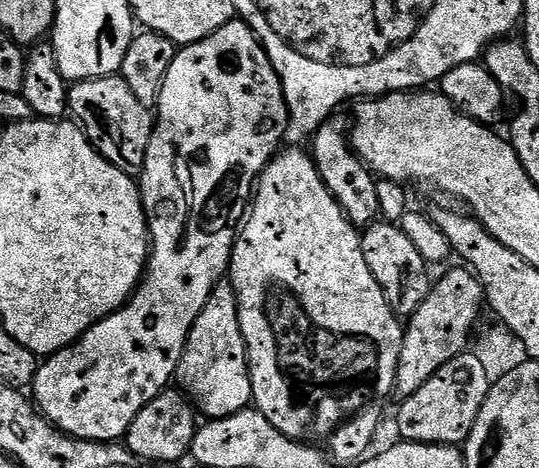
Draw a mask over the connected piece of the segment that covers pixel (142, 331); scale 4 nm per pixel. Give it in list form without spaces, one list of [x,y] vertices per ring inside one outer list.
[[[241,19],[229,21],[222,29],[217,29],[215,33],[208,35],[202,41],[179,48],[175,52],[172,67],[168,67],[168,75],[164,79],[162,90],[158,93],[154,133],[148,143],[144,171],[140,178],[142,206],[146,212],[146,224],[150,226],[150,255],[146,263],[144,280],[135,289],[134,296],[122,308],[95,323],[73,345],[69,345],[67,349],[61,349],[58,353],[49,354],[39,364],[38,374],[34,377],[32,386],[32,397],[42,416],[51,425],[61,429],[63,433],[69,433],[70,436],[80,439],[121,442],[125,438],[128,427],[132,427],[132,419],[136,419],[136,415],[140,415],[142,408],[152,399],[156,399],[156,395],[160,395],[163,389],[175,380],[188,335],[192,331],[196,319],[200,319],[200,311],[204,311],[204,303],[208,303],[208,295],[212,295],[212,291],[227,276],[234,242],[238,239],[240,226],[248,212],[248,202],[256,188],[258,176],[261,175],[270,162],[270,158],[275,156],[276,150],[279,148],[279,146],[277,147],[278,140],[281,142],[285,138],[287,116],[282,81],[276,75],[276,71],[268,59],[266,48],[262,46],[258,36],[253,33],[245,21]]]

